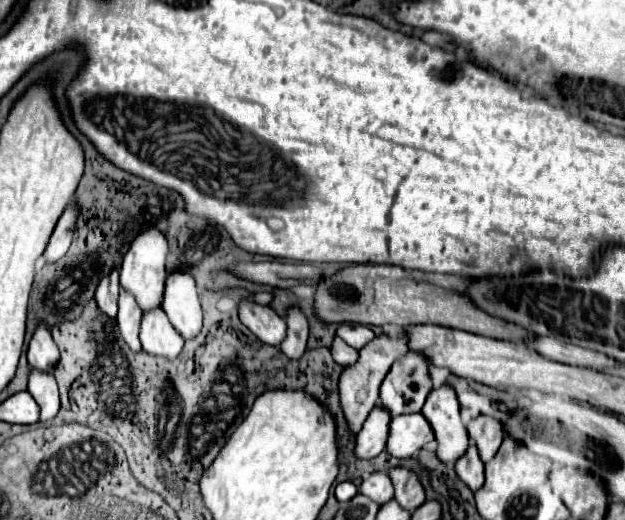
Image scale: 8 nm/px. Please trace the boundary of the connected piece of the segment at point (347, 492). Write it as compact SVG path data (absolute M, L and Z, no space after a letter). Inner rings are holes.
M343 481L343 483L339 483L337 487L335 487L335 497L337 497L337 501L349 501L351 497L355 497L357 495L357 487L353 485L353 483L349 483L349 481Z

